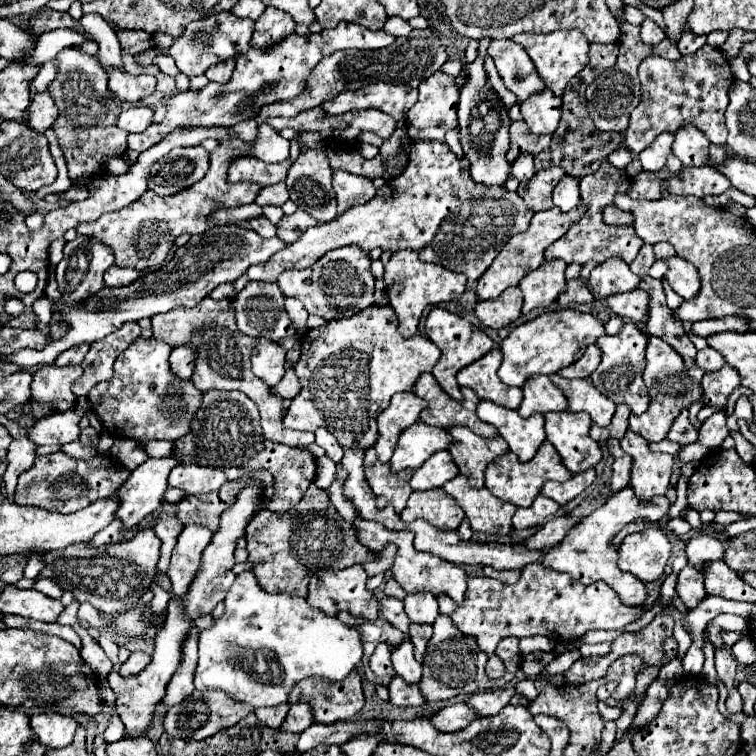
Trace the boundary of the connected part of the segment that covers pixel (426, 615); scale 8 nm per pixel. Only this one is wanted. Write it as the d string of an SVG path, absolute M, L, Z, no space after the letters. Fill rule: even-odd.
M425 591L407 593L403 603L405 603L405 613L415 623L433 623L439 615L437 597L431 593L425 593Z

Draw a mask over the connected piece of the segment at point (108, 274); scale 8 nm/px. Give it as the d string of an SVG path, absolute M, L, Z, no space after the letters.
M111 265L105 271L105 285L109 285L109 287L123 287L123 285L131 285L139 277L141 277L141 273L135 271L135 269L125 269L125 267Z

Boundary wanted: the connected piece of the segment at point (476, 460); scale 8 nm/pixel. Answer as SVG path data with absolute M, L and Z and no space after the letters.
M453 427L449 433L455 437L455 447L451 447L449 453L459 467L459 473L469 479L471 487L485 487L485 469L497 457L509 453L507 443L503 443L501 435L483 439L465 427Z

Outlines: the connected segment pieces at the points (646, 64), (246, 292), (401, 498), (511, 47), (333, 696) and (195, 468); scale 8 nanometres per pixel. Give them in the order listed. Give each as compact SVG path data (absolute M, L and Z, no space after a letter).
M703 45L697 53L681 57L679 61L667 61L663 57L647 57L639 65L641 101L633 109L629 127L625 131L625 145L635 155L653 143L663 133L675 133L683 123L695 123L711 143L725 145L725 109L729 105L727 91L733 85L733 73L727 57L711 45Z
M249 281L245 285L245 289L241 289L233 299L233 307L237 311L237 327L239 327L239 331L249 335L249 337L267 337L271 341L281 341L283 337L297 335L293 323L287 317L287 311L283 307L283 303L285 303L285 295L281 293L277 283Z
M367 449L365 451L365 477L379 501L379 507L393 503L397 513L403 511L411 495L409 481L413 477L413 470L405 469L400 473L393 473L389 463L379 463L375 449Z
M511 39L491 41L487 53L489 57L493 57L505 87L517 97L517 103L523 103L527 97L541 93L545 89L545 83L539 77L527 51Z
M353 669L347 679L337 683L327 683L319 677L301 679L290 692L288 703L295 704L300 701L313 707L315 719L319 723L347 721L357 715L365 705L361 677Z
M179 463L169 475L169 485L191 493L211 493L217 491L227 481L225 473L215 467L201 467L195 463Z

